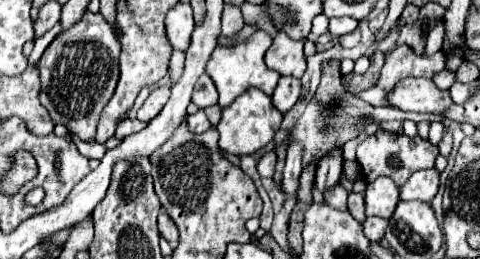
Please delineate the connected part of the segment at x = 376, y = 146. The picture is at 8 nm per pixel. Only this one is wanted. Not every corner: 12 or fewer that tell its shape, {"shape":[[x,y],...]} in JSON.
{"shape":[[376,130],[358,144],[366,182],[434,166],[438,148],[420,136]]}

